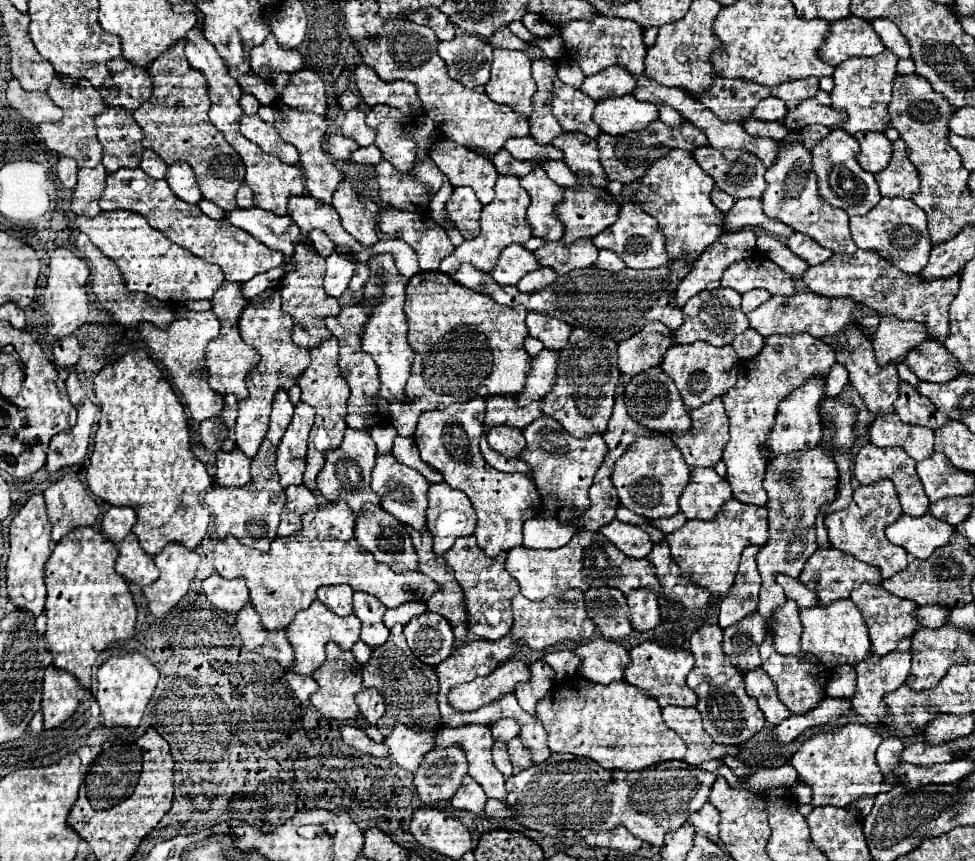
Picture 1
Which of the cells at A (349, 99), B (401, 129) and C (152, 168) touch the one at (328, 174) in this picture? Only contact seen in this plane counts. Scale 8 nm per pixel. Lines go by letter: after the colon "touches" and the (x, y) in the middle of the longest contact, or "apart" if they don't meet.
A: apart
B: apart
C: apart

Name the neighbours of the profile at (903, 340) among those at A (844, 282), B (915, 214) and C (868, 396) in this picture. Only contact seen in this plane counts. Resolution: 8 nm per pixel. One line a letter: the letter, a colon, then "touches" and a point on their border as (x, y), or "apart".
A: touches (911, 319)
B: apart
C: touches (877, 358)

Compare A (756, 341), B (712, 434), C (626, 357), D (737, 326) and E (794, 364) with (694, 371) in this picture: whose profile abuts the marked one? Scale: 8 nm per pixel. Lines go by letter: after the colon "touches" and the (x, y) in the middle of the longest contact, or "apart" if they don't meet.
A: touches (736, 352)
B: touches (706, 402)
C: touches (664, 354)
D: touches (703, 341)
E: touches (736, 379)

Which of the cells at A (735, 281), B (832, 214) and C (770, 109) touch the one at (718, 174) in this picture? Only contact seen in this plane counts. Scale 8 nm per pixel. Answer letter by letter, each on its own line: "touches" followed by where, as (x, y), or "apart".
A: apart
B: touches (765, 181)
C: apart

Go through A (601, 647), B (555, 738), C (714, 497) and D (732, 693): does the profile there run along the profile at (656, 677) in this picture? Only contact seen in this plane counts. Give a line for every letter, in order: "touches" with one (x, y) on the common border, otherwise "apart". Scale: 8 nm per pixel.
A: touches (629, 664)
B: touches (645, 691)
C: apart
D: touches (686, 678)

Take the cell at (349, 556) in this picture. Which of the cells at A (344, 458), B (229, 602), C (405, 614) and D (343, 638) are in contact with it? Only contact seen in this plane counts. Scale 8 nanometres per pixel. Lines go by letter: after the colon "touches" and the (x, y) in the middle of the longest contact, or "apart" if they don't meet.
A: touches (345, 503)
B: touches (238, 577)
C: touches (407, 602)
D: touches (297, 612)

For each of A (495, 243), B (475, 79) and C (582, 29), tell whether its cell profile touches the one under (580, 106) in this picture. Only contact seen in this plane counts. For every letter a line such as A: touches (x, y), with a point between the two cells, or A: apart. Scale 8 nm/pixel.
A: apart
B: apart
C: apart

